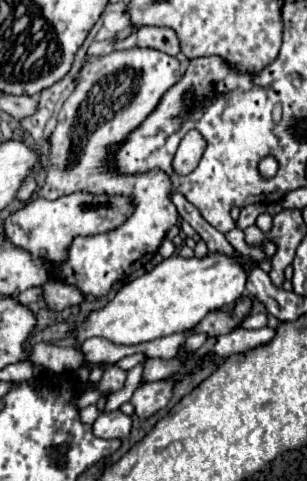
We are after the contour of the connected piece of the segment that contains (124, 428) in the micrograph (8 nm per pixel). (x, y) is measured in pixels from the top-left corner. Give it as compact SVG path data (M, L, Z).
M120 410L102 412L94 422L94 434L98 438L126 438L132 428L132 418L122 414Z

